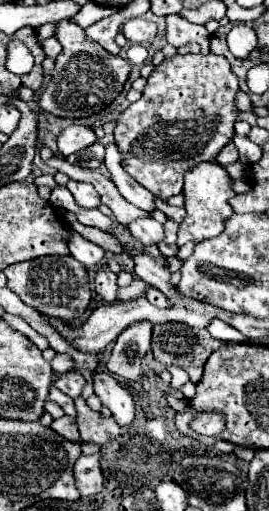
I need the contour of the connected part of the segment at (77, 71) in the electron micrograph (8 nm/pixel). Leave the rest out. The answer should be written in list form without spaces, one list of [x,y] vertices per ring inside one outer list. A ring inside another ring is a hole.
[[[73,17],[61,19],[55,25],[55,37],[63,45],[63,53],[55,59],[55,73],[51,75],[51,83],[45,83],[39,93],[39,105],[43,111],[49,111],[57,117],[87,117],[99,113],[123,89],[123,83],[131,71],[131,63],[107,53],[101,45],[91,41],[85,29],[79,27]]]

